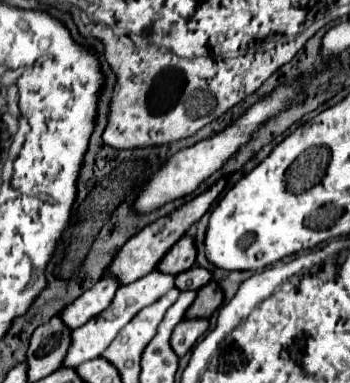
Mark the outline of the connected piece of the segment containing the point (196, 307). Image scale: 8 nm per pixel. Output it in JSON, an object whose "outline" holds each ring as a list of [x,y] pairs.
{"outline":[[[209,282],[207,286],[197,290],[197,298],[187,308],[185,318],[211,318],[211,314],[221,306],[221,302],[223,302],[223,290],[215,282]]]}

